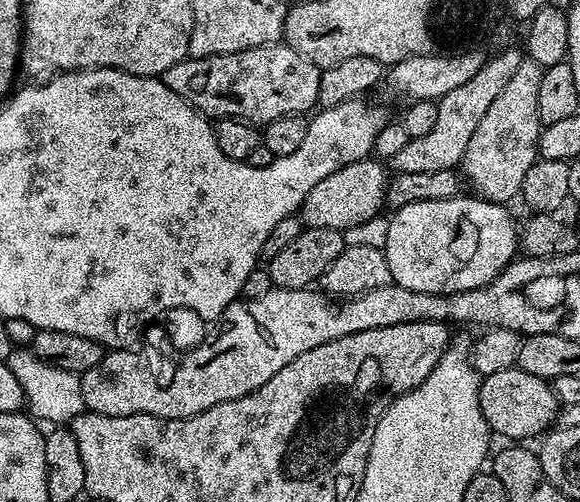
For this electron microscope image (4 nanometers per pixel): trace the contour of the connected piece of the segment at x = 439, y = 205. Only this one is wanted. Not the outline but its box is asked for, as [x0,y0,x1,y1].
[384,195,520,293]

